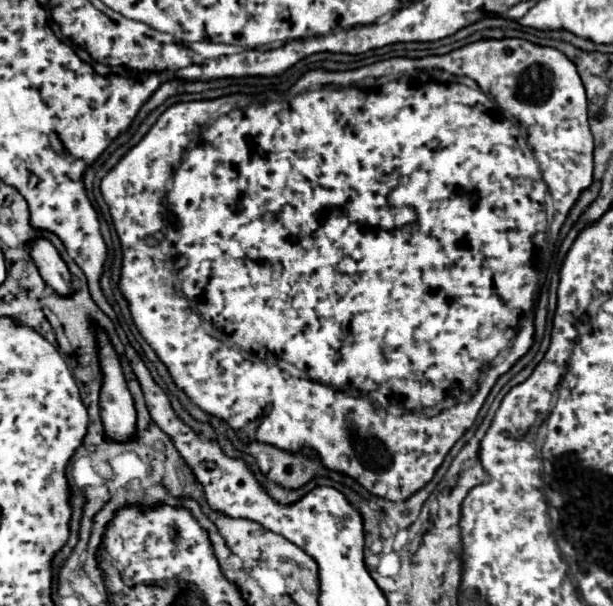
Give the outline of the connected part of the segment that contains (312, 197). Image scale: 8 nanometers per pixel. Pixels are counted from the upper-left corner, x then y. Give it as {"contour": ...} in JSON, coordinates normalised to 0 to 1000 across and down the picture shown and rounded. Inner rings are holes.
{"contour":[[[785,64],[749,78],[739,96],[736,87],[729,87],[680,97],[641,94],[618,104],[625,124],[643,124],[651,130],[631,134],[622,144],[586,147],[566,144],[566,134],[573,140],[592,130],[579,120],[582,114],[550,117],[540,120],[540,140],[560,140],[553,147],[525,144],[515,150],[501,150],[485,157],[471,170],[455,170],[455,165],[470,167],[471,153],[480,158],[483,149],[478,145],[468,150],[468,158],[463,152],[449,150],[411,158],[411,168],[421,170],[400,180],[380,180],[354,193],[341,210],[338,183],[362,183],[364,188],[364,170],[383,170],[387,163],[357,160],[285,170],[256,196],[243,219],[217,246],[210,246],[194,262],[194,269],[165,295],[165,322],[178,338],[178,351],[184,358],[184,371],[201,414],[197,457],[191,470],[210,500],[210,513],[227,550],[269,599],[282,632],[312,658],[312,665],[334,682],[364,691],[383,715],[390,715],[390,724],[396,731],[436,731],[478,751],[504,738],[517,744],[524,764],[533,774],[579,790],[612,820],[651,830],[667,823],[706,790],[732,741],[772,701],[781,675],[788,672],[812,624],[827,616],[869,569],[871,520],[860,517],[869,513],[873,483],[879,477],[879,454],[886,441],[896,437],[902,394],[909,394],[915,371],[922,368],[948,318],[967,302],[971,238],[958,200],[958,157],[951,134],[941,120],[938,104],[905,78],[873,74],[860,64]],[[706,114],[726,114],[742,125],[768,127],[778,134],[778,144],[752,137],[719,137],[713,134]],[[889,305],[896,309],[905,338],[899,368],[892,365]],[[266,351],[272,351],[272,384],[266,378]],[[266,398],[276,398],[279,404],[292,483],[279,483],[279,444],[272,441],[272,424],[263,414]],[[334,533],[344,533],[344,543],[351,543],[351,550],[357,553],[341,553],[334,546]],[[452,596],[481,602],[488,612],[498,612],[501,622],[475,622],[452,602]],[[719,665],[737,667],[737,672],[723,675],[710,688],[693,688],[693,682],[684,682]],[[638,668],[654,672],[667,682],[641,688],[628,678]]]}

